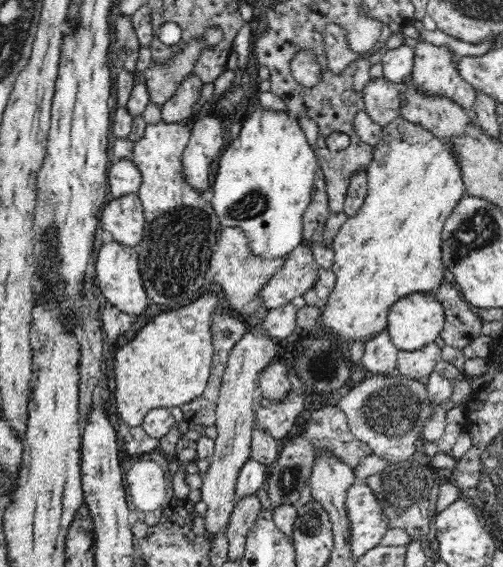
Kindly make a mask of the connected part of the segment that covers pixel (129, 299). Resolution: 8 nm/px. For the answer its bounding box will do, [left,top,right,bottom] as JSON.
[95,239,149,318]

